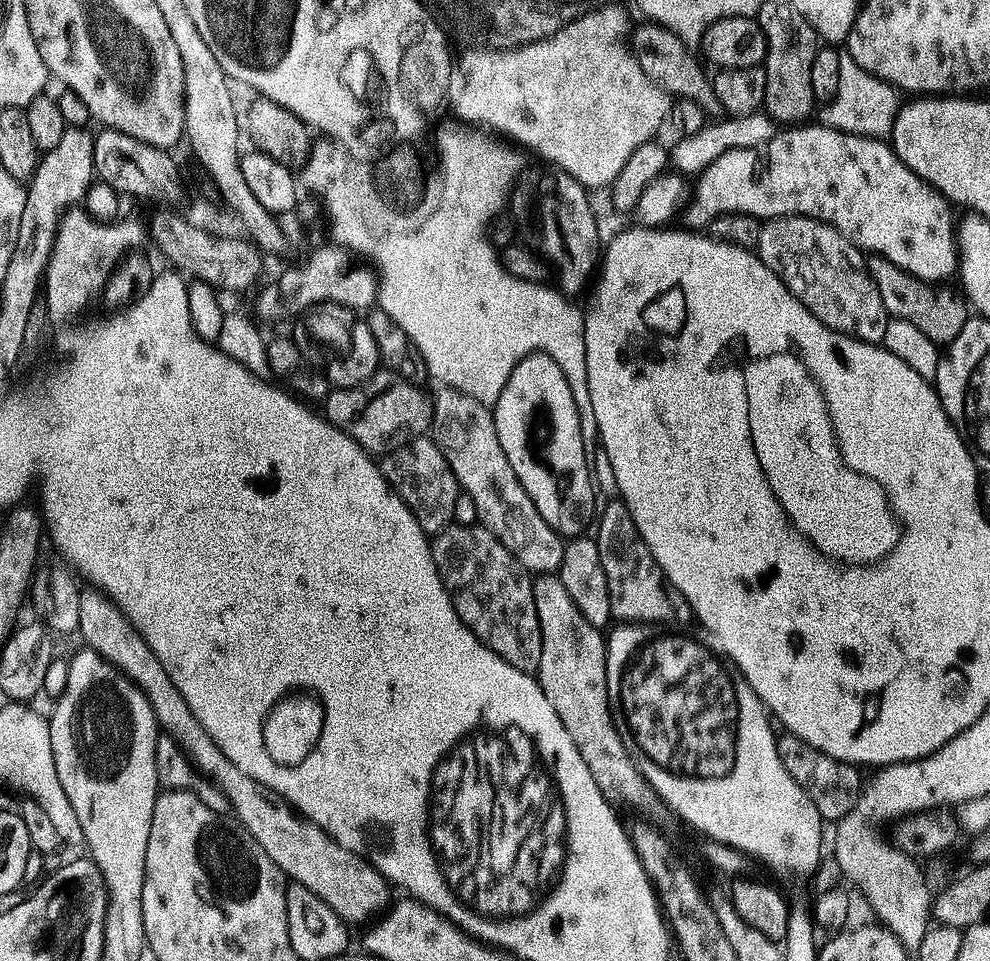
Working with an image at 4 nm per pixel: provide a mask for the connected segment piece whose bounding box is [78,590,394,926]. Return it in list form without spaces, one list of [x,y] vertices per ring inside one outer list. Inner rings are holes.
[[[82,591],[79,639],[84,639],[91,651],[98,653],[103,660],[109,660],[147,694],[161,729],[180,743],[203,776],[223,790],[232,804],[234,816],[240,819],[237,820],[239,827],[250,833],[254,842],[270,854],[270,862],[274,862],[274,866],[278,866],[291,883],[306,886],[306,890],[318,894],[318,898],[322,898],[322,902],[326,902],[326,906],[330,906],[330,910],[334,910],[334,914],[338,914],[345,924],[367,925],[375,921],[394,900],[388,879],[370,861],[346,850],[344,844],[330,838],[330,834],[326,834],[317,824],[297,814],[292,805],[274,794],[272,788],[262,786],[230,763],[226,754],[222,754],[206,729],[194,718],[186,706],[186,698],[182,698],[182,694],[178,694],[178,686],[170,682],[168,668],[162,666],[152,645],[147,644],[144,635],[129,622],[127,612],[105,596],[103,591],[91,591]]]

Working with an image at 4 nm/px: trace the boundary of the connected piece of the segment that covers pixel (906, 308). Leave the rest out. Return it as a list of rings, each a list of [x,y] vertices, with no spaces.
[[[872,256],[868,260],[868,273],[872,275],[878,294],[882,294],[882,302],[889,317],[918,326],[918,330],[922,330],[922,334],[926,334],[930,342],[947,346],[956,341],[962,330],[966,330],[970,308],[959,291],[951,292],[948,286],[928,284],[925,280],[914,278],[909,272],[894,266],[894,262],[881,256]]]

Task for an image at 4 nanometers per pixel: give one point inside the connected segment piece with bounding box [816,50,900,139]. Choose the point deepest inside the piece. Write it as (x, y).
(866, 106)

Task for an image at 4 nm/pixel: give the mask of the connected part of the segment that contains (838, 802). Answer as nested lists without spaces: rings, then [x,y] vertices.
[[[791,734],[779,737],[776,745],[778,758],[782,758],[782,766],[786,766],[790,778],[794,778],[794,782],[798,782],[798,786],[802,786],[806,794],[810,794],[810,802],[818,806],[818,814],[825,822],[845,820],[856,809],[862,795],[861,769],[857,765],[830,758],[822,754],[822,750]]]

